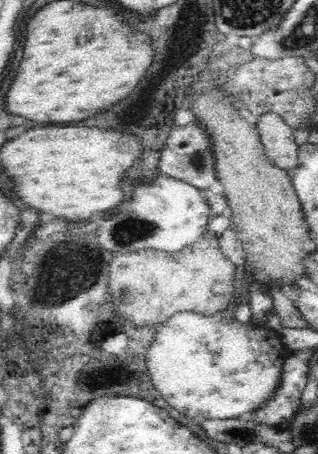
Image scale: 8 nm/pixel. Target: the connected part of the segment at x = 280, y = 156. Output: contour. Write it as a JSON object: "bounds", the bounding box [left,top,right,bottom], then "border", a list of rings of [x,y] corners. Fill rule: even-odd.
{"bounds":[258,112,299,172],"border":[[[269,112],[258,118],[259,130],[268,161],[286,172],[299,167],[299,145],[295,143],[293,129],[276,113]]]}

